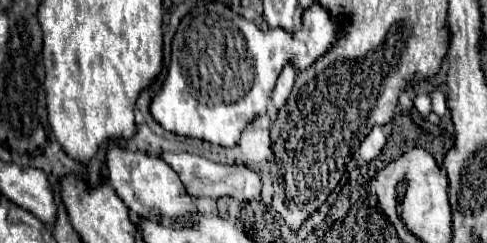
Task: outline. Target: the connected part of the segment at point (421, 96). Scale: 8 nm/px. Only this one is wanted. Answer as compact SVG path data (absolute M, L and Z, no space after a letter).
M415 91L415 93L413 93L413 107L415 107L423 117L429 115L429 111L431 111L431 99L429 99L429 95L423 93L423 91Z

